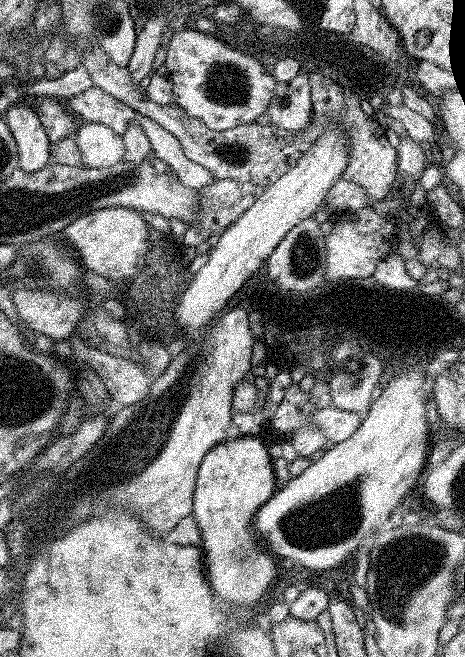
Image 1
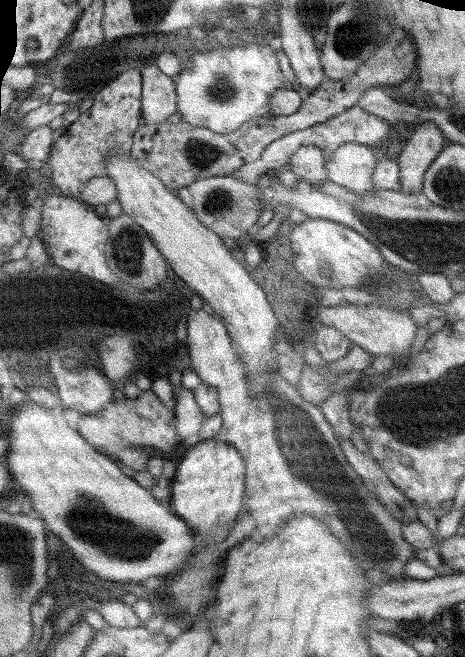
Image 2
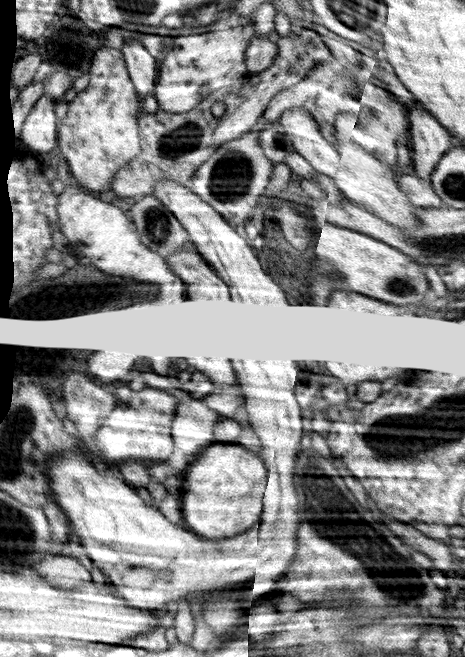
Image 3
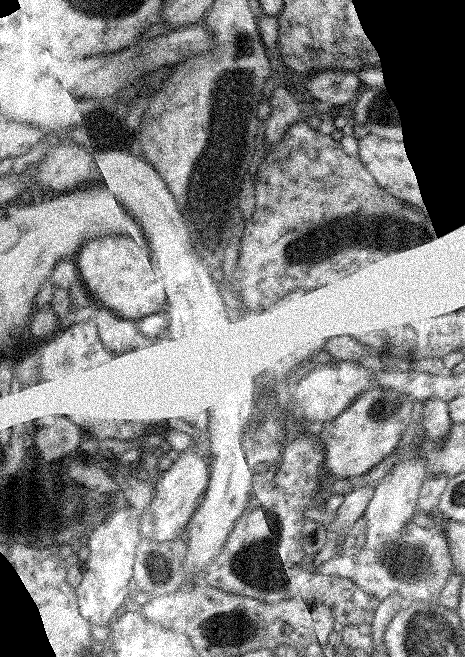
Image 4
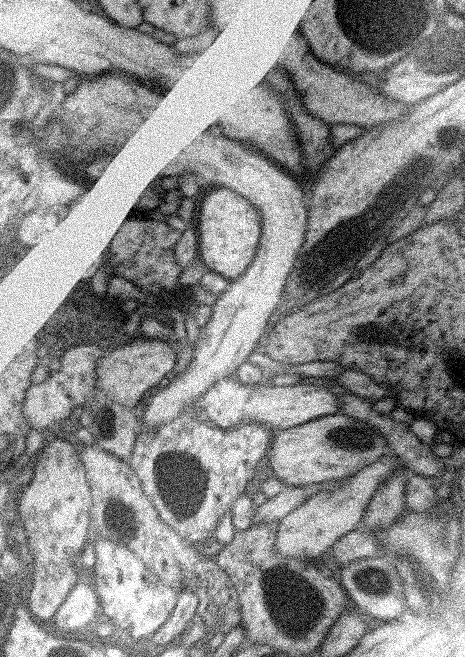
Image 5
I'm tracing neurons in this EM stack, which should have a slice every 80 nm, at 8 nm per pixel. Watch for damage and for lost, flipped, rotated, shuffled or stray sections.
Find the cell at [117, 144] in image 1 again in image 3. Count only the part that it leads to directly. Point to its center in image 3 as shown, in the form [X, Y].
[362, 177]

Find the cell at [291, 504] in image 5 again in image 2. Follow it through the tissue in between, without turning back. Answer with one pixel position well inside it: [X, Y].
[307, 164]

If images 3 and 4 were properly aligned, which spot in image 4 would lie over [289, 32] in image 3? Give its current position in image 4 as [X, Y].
[356, 624]

